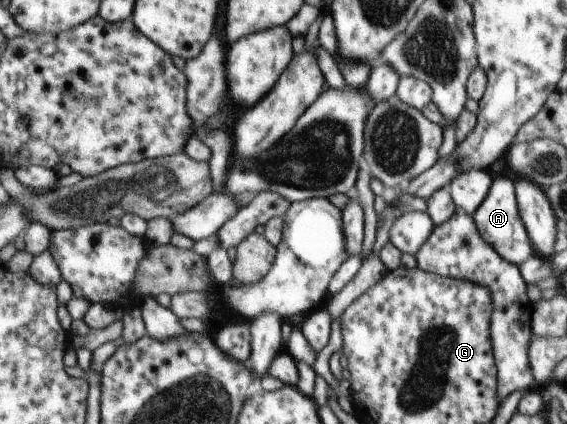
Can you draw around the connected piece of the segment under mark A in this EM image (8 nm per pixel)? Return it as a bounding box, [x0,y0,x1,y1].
[472,174,536,269]

